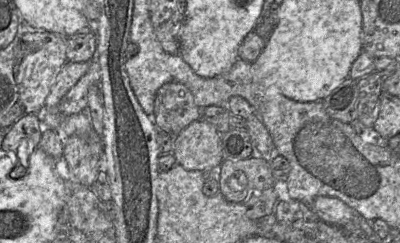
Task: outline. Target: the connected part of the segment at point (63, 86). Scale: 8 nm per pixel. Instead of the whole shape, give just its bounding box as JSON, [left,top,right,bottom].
[45,62,89,113]

